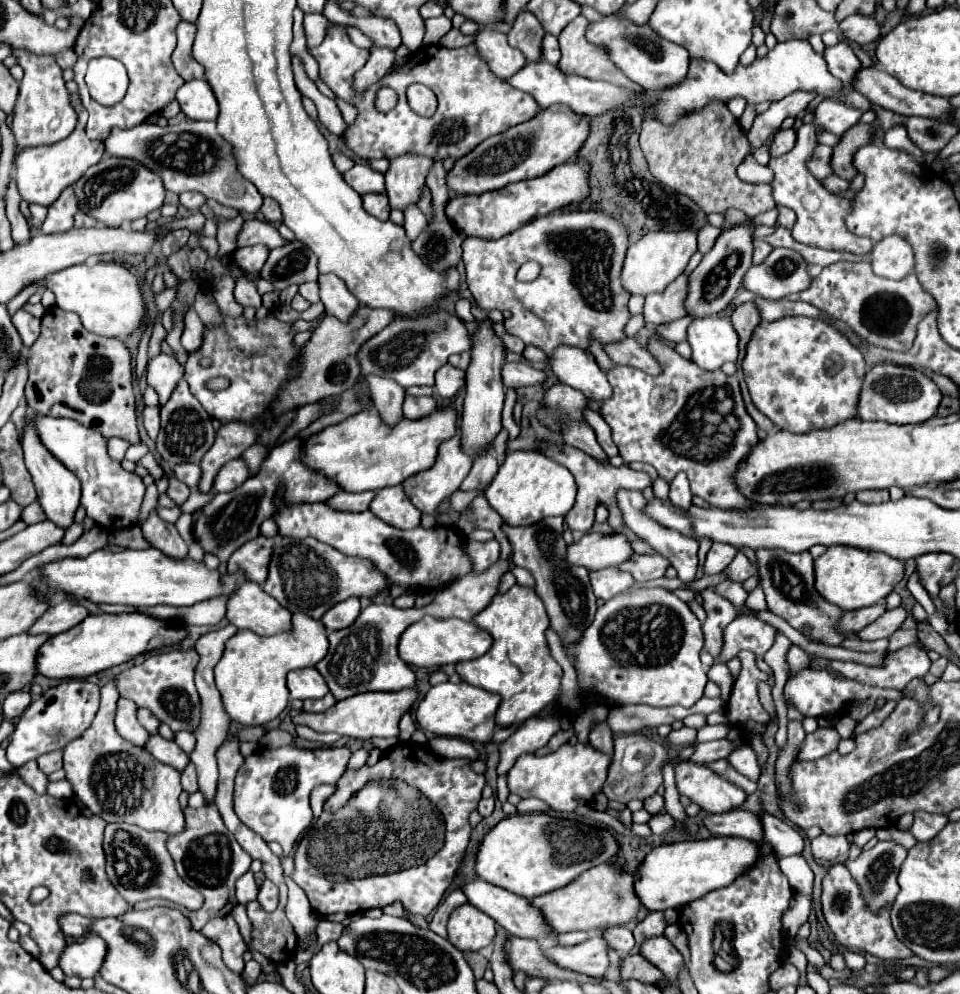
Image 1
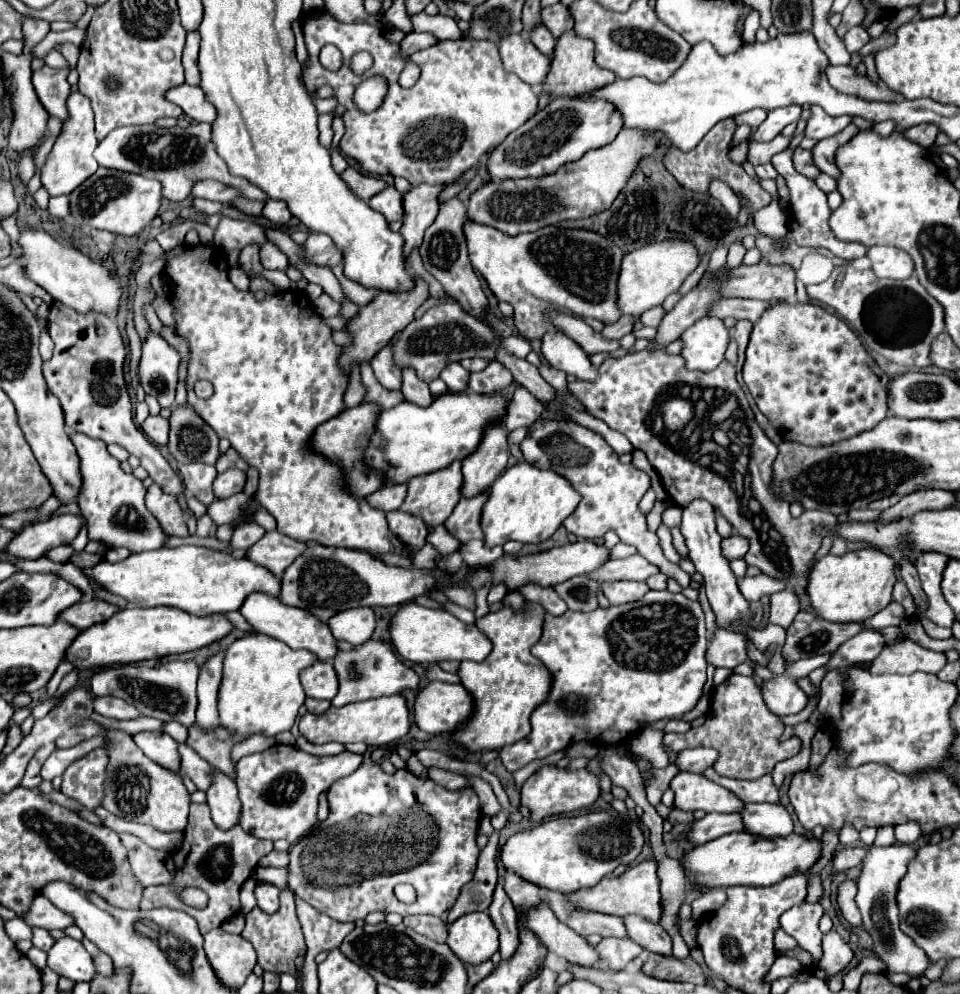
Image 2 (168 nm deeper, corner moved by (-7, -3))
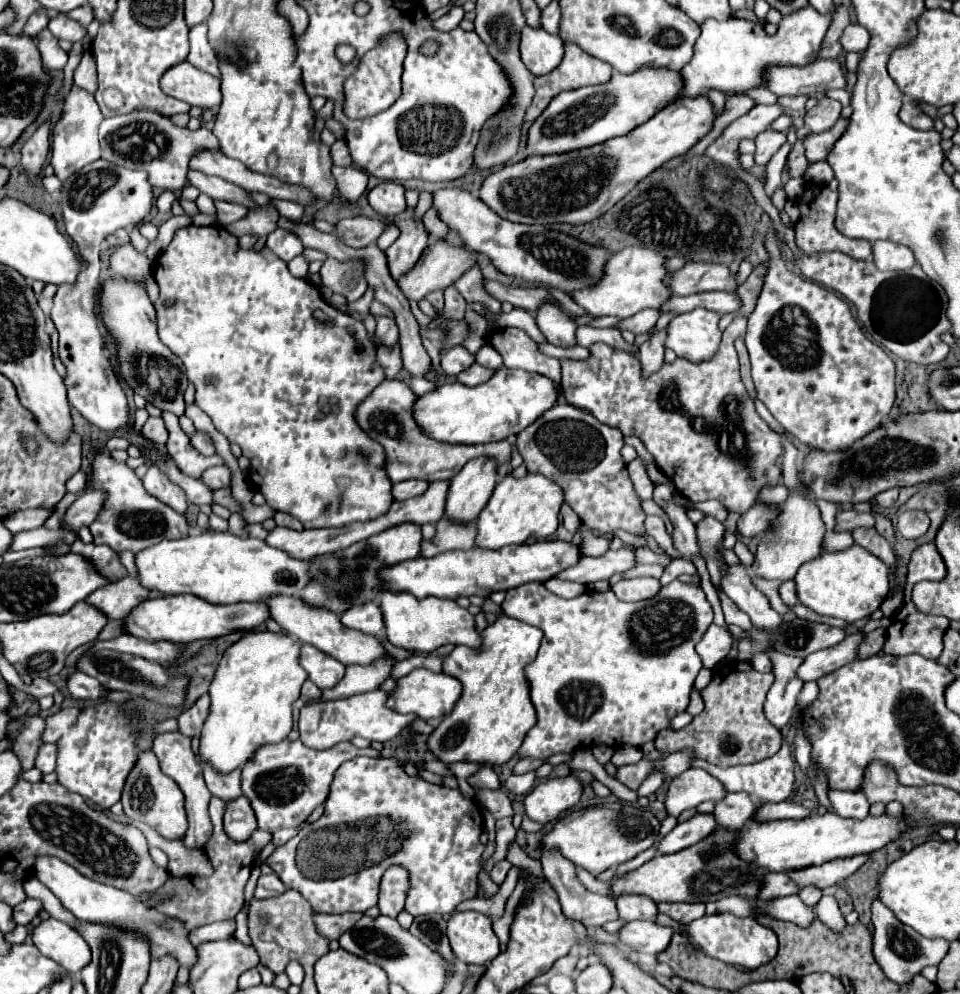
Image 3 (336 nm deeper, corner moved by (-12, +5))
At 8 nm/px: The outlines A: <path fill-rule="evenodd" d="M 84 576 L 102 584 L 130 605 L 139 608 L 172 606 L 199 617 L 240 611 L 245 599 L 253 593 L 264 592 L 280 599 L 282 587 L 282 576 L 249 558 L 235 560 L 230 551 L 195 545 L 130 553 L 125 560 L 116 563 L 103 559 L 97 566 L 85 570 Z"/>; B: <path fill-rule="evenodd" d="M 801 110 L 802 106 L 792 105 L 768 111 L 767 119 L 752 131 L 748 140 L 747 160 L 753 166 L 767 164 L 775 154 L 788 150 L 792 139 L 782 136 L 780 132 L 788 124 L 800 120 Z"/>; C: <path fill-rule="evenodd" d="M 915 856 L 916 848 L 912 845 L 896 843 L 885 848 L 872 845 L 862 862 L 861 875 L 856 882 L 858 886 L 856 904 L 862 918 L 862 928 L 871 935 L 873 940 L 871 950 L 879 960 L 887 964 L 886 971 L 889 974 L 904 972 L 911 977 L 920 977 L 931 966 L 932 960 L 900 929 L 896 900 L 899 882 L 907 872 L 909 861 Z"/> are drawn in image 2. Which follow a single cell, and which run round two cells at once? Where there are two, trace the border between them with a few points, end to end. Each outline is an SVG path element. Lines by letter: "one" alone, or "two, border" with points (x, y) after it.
A: one
B: two, border (779, 132), (771, 139), (764, 141), (749, 140)
C: one

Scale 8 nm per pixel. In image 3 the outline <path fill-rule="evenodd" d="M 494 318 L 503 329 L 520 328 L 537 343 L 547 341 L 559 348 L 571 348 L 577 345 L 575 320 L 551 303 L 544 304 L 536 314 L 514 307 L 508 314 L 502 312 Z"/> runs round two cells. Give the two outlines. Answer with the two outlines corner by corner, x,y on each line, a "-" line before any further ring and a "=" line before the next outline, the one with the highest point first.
546,303
543,308
538,309
534,317
545,341
559,348
571,348
577,345
576,322
561,312
558,307
=
514,307
508,314
502,312
500,315
494,316
494,318
503,329
509,327
520,328
537,343
545,342
545,337
535,322
534,314
528,313
524,309

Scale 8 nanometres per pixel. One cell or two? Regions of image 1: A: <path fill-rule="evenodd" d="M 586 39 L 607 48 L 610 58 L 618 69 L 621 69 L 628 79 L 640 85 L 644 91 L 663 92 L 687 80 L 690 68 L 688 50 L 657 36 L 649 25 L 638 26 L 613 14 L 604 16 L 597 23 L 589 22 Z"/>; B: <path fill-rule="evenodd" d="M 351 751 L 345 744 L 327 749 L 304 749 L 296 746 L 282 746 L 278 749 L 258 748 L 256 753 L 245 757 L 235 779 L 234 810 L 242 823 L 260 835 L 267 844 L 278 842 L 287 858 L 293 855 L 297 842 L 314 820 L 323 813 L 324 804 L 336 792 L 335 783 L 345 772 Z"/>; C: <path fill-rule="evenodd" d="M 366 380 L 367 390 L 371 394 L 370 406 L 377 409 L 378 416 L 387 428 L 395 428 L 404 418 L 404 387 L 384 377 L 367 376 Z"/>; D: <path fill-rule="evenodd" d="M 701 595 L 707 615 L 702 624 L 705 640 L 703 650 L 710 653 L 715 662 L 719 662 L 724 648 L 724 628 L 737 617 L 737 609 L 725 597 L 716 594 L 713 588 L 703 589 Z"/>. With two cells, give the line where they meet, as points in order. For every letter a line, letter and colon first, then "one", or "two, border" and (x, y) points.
A: one
B: two, border (334, 785), (320, 784), (311, 791), (309, 802), (314, 819)
C: one
D: one

